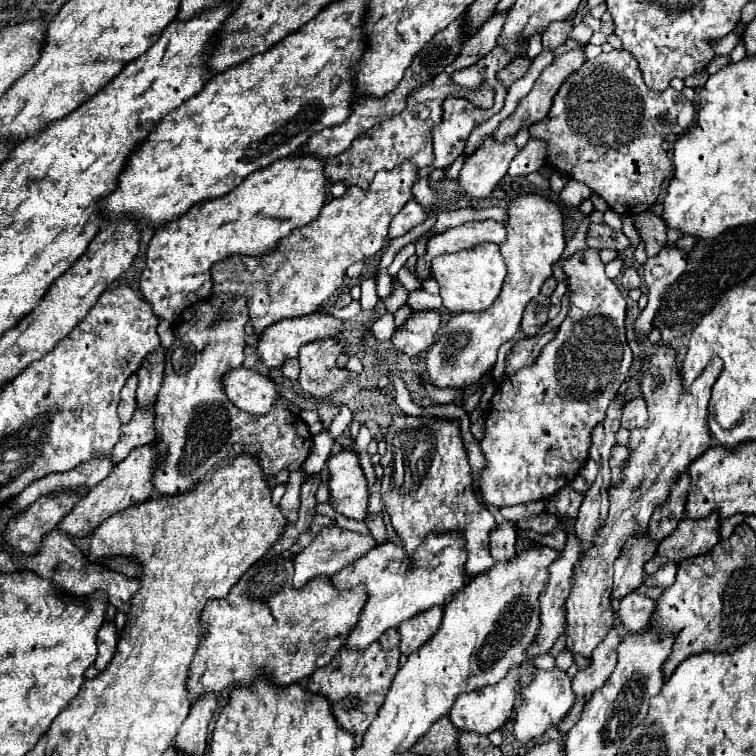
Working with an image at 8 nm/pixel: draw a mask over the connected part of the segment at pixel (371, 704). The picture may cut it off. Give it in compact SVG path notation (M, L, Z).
M378 641L358 651L342 647L328 667L320 667L314 671L314 675L308 681L308 689L312 693L324 695L332 703L338 725L354 731L356 743L360 743L364 737L364 729L372 723L372 719L376 719L378 709L382 707L388 687L398 669L400 669L400 651L398 649L384 651Z

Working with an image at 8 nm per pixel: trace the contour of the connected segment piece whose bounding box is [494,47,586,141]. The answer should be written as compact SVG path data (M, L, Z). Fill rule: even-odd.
M576 47L576 49L572 49L572 51L568 51L568 53L560 55L560 57L556 57L556 59L540 73L540 77L536 79L532 91L518 103L516 111L514 111L510 117L506 117L506 119L498 125L498 129L494 131L494 137L496 137L498 141L502 141L504 137L514 137L522 127L528 127L528 125L534 125L536 121L542 121L542 119L548 115L548 111L550 111L550 107L552 107L552 99L554 99L554 95L558 93L558 89L562 87L562 83L564 83L574 71L578 71L578 69L584 65L584 61L586 61L586 57L584 57L584 47Z

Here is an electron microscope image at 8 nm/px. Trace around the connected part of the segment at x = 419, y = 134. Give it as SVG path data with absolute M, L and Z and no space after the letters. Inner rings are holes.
M456 63L452 67L448 67L448 71L444 75L438 75L436 79L420 85L418 89L414 89L408 95L406 101L406 109L388 119L388 121L380 121L376 123L372 129L368 129L364 135L360 135L360 139L356 139L356 143L352 143L352 147L348 151L344 151L346 159L332 159L326 163L326 177L332 183L344 181L348 187L350 185L358 185L358 187L368 187L376 175L376 171L380 169L394 169L400 163L404 163L404 159L412 159L416 161L418 167L426 167L434 161L434 153L432 153L432 137L430 137L430 129L434 125L440 123L442 119L442 103L444 99L454 91L452 89L452 79L450 73L454 71Z

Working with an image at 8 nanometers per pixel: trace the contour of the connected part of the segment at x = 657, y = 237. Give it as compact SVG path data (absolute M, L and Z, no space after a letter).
M652 211L640 213L636 219L636 229L640 233L640 237L646 243L646 255L654 257L660 253L660 249L666 245L666 229L664 229L664 221L660 217L656 217Z

